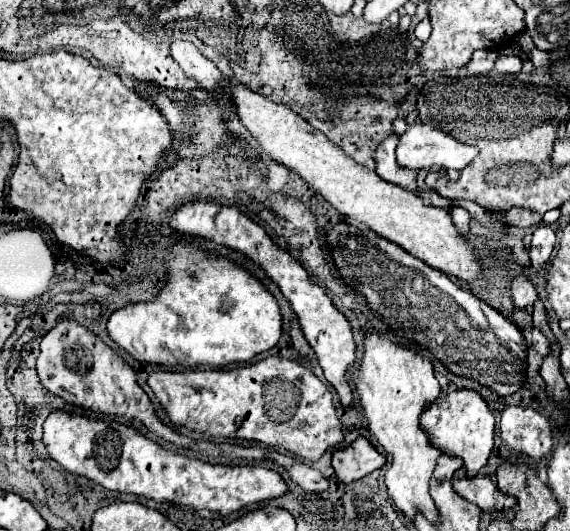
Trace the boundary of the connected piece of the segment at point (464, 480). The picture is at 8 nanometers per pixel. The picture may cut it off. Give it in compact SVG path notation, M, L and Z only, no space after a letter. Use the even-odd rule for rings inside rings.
M458 469L452 477L452 487L454 491L464 497L466 501L472 501L480 507L480 511L488 511L488 513L502 513L508 509L514 509L516 503L512 497L504 495L498 491L496 483L488 477L466 477L464 469Z

